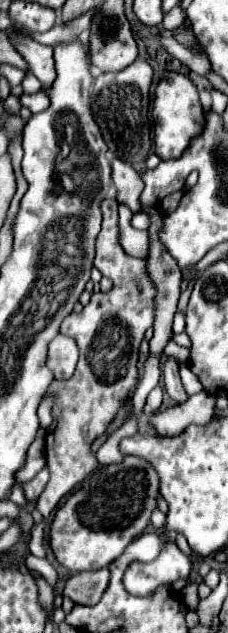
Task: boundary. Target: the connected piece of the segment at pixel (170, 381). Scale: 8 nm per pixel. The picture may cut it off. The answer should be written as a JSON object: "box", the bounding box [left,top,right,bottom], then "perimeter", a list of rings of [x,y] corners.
{"box":[163,358,187,402],"perimeter":[[[167,358],[165,366],[163,366],[163,382],[165,382],[165,390],[167,394],[177,402],[185,402],[187,400],[187,394],[183,390],[183,384],[181,384],[181,376],[179,376],[179,362],[175,358]]]}

